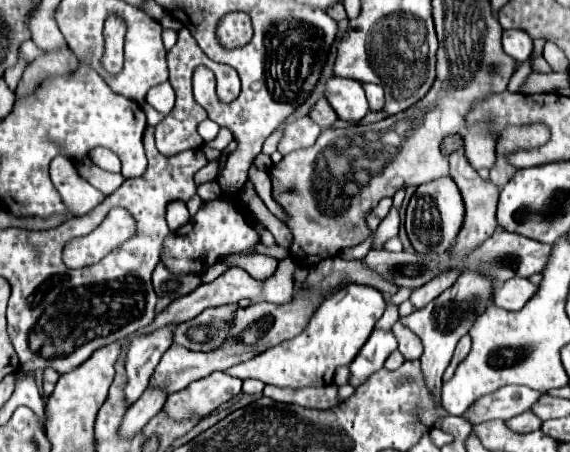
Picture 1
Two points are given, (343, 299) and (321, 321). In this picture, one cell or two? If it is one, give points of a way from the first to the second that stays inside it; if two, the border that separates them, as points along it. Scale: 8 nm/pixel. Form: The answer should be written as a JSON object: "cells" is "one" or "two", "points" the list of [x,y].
{"cells":"one","points":[[336,311]]}

